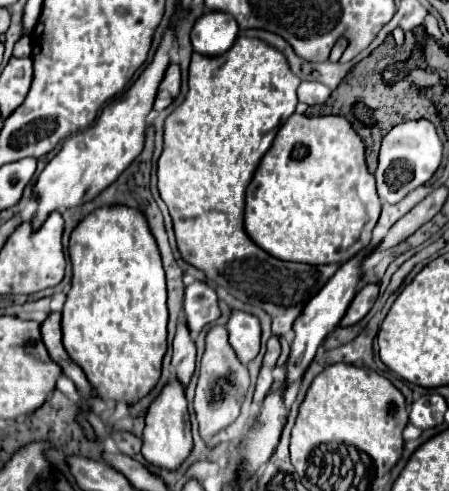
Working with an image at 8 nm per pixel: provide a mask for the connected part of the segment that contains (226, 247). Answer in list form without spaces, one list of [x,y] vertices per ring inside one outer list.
[[[236,37],[232,49],[222,55],[206,57],[192,53],[188,93],[164,121],[164,149],[158,159],[158,191],[162,201],[168,205],[182,259],[204,271],[208,279],[224,287],[236,299],[262,307],[274,321],[274,335],[288,333],[298,313],[302,313],[302,305],[306,305],[306,301],[338,271],[336,263],[306,265],[272,259],[244,231],[246,185],[250,183],[260,159],[270,149],[278,129],[294,113],[298,85],[300,79],[288,67],[286,57],[272,45],[254,37]]]

